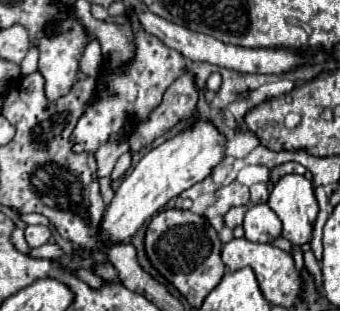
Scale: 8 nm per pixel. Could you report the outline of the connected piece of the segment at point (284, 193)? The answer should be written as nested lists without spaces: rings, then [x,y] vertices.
[[[304,175],[282,177],[268,199],[268,207],[282,221],[282,237],[302,247],[312,241],[312,229],[318,217],[318,201],[312,183]]]

